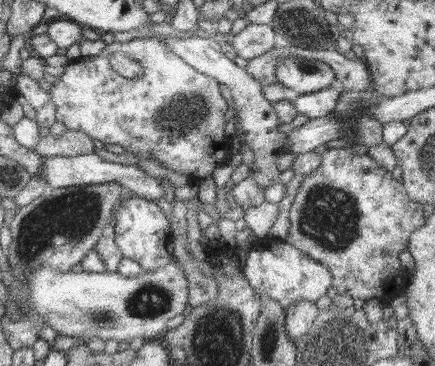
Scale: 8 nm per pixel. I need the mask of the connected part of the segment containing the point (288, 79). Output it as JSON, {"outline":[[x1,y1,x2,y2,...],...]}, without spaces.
{"outline":[[287,56,277,63,276,77,281,85,305,95,331,87,336,72,320,60]]}

